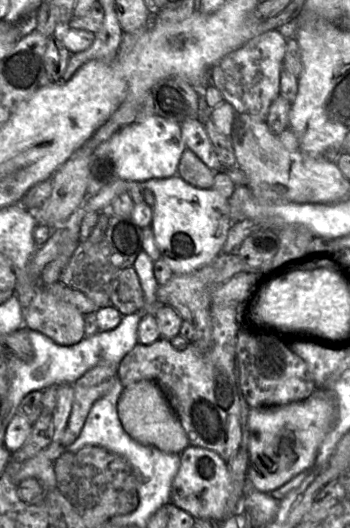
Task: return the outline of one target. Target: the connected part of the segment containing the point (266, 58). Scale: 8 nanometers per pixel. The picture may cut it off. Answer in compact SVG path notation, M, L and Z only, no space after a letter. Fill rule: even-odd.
M271 30L253 37L241 48L229 53L211 70L211 84L231 104L237 114L248 114L266 121L272 102L280 95L280 78L287 39Z

